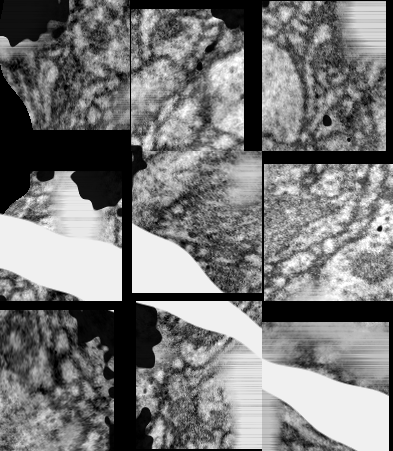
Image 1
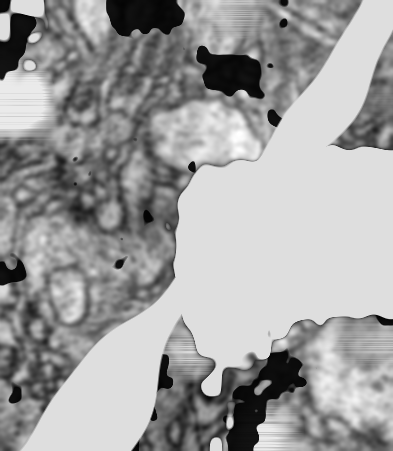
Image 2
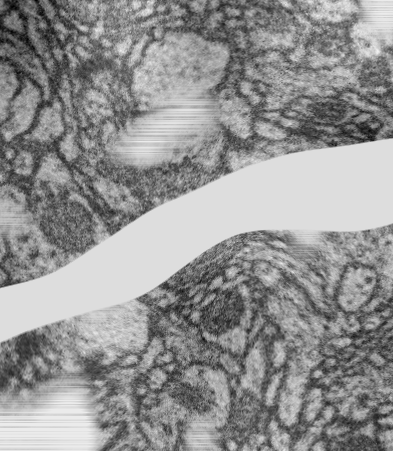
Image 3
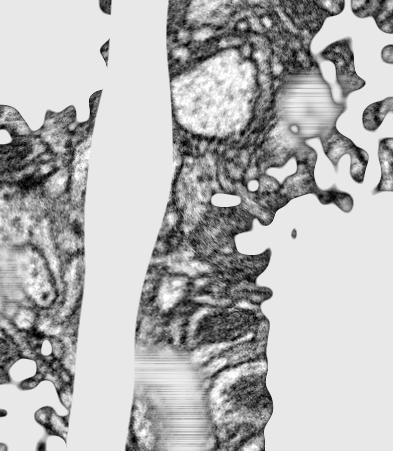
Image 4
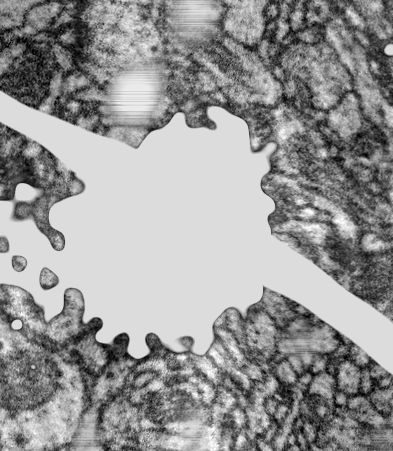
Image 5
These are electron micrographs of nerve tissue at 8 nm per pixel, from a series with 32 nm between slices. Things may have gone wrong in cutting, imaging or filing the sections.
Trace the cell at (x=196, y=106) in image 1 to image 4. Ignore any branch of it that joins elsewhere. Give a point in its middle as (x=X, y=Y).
(x=84, y=152)

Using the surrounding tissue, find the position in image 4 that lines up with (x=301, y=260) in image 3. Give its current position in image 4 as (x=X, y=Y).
(x=77, y=258)

